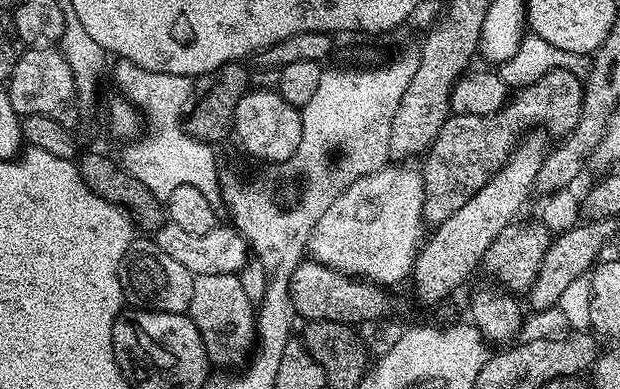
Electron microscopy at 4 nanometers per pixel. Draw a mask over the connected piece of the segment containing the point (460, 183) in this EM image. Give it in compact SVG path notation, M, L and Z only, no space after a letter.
M556 68L544 73L538 80L529 80L525 85L519 86L518 91L509 96L503 107L491 115L455 115L453 113L440 125L440 133L436 133L434 143L425 154L426 161L420 165L422 180L424 181L424 205L422 206L422 217L427 224L437 225L443 223L464 201L468 201L493 175L508 161L508 157L514 152L520 140L531 130L533 123L546 123L546 127L557 137L564 137L576 129L582 112L582 92L584 90L583 80L579 72L570 71L567 68Z

